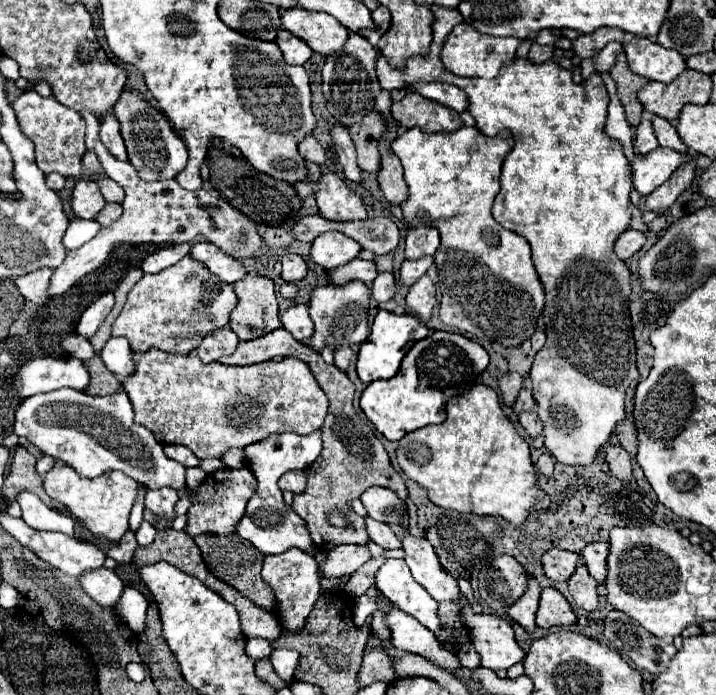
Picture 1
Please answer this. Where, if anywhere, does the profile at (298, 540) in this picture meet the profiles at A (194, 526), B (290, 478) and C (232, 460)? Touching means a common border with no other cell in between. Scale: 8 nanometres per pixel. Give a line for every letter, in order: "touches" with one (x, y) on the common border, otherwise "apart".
A: touches (250, 496)
B: touches (285, 473)
C: touches (245, 456)

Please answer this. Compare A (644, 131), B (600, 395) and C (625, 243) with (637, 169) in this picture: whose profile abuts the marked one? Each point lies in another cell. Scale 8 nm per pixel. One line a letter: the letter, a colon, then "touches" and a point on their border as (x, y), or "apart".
A: touches (648, 152)
B: touches (631, 175)
C: apart

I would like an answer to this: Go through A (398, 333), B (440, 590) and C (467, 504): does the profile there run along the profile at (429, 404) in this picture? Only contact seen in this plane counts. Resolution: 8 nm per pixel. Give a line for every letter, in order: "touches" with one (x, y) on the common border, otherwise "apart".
A: touches (386, 378)
B: apart
C: touches (430, 424)

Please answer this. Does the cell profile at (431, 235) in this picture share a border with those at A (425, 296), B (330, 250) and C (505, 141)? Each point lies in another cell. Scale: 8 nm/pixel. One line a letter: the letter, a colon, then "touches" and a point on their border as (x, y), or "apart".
A: apart
B: apart
C: touches (430, 227)

